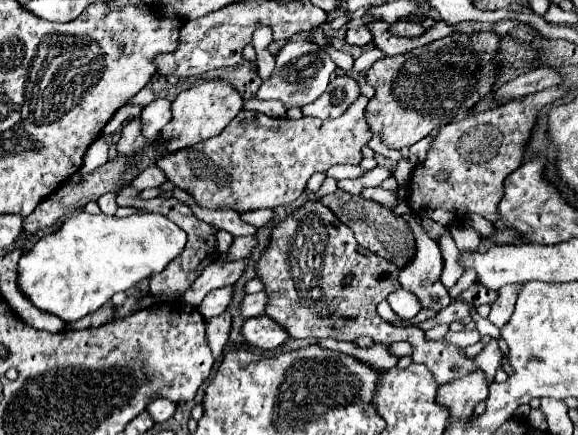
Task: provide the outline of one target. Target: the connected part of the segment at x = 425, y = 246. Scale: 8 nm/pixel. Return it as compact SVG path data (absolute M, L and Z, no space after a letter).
M405 213L401 215L403 221L409 225L413 237L415 237L415 253L413 257L409 259L409 263L405 267L401 267L399 271L399 283L403 289L411 291L417 295L417 299L421 301L421 305L425 309L433 309L433 311L441 311L443 307L447 307L451 303L451 297L447 293L447 287L441 283L441 271L443 271L443 259L441 259L441 251L437 247L437 243L425 235L425 229L421 225L421 219L415 215L415 213Z

